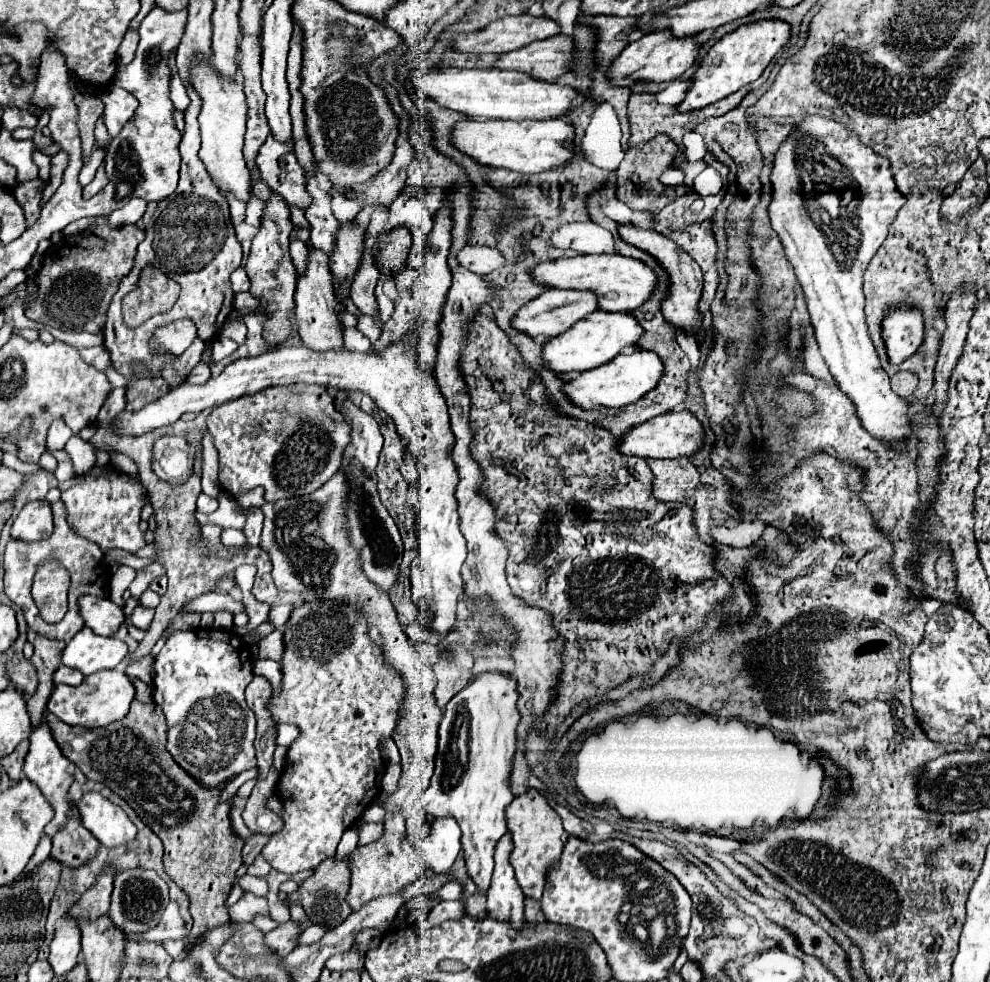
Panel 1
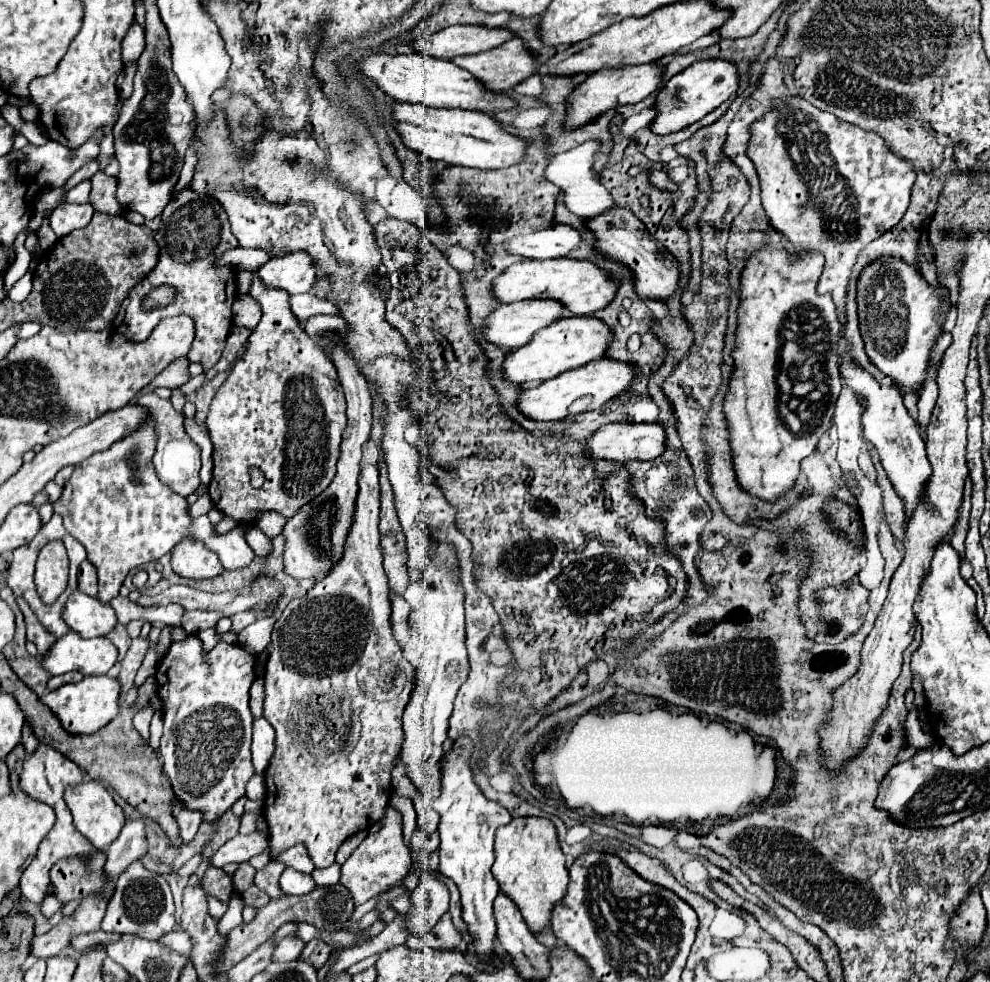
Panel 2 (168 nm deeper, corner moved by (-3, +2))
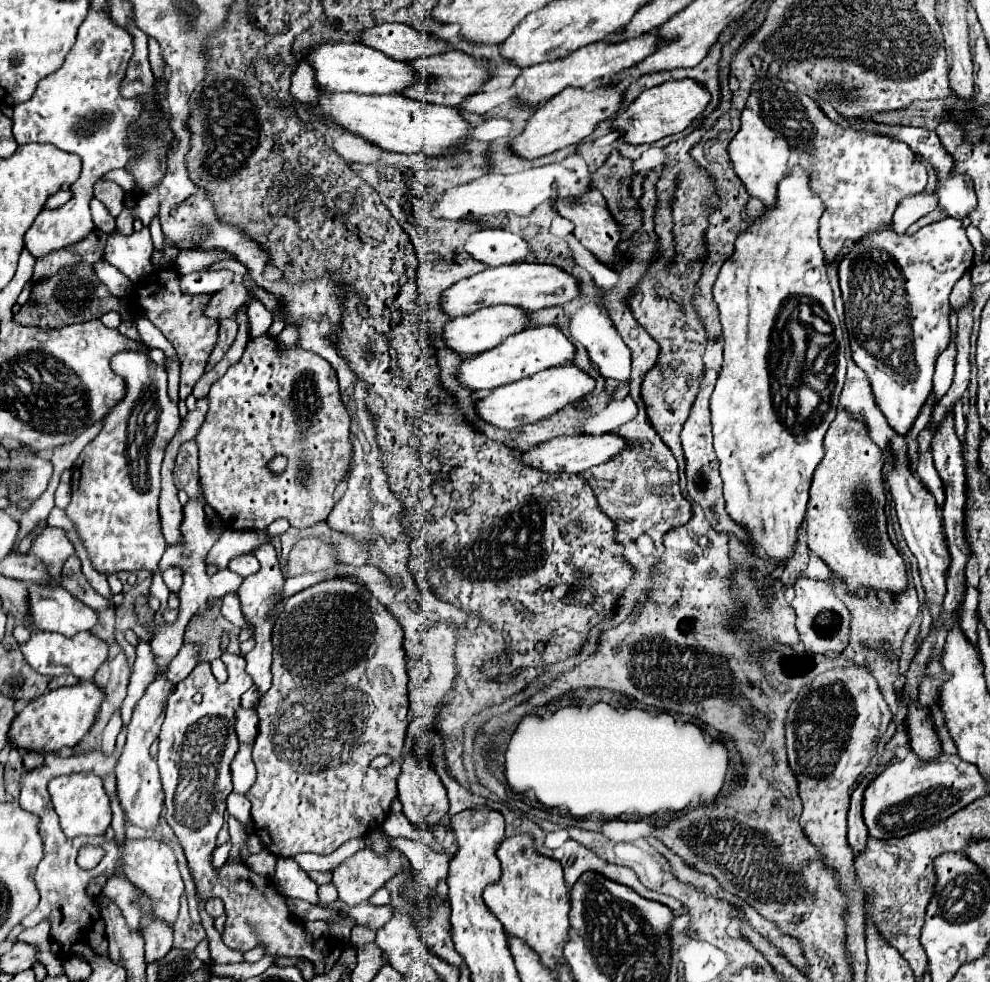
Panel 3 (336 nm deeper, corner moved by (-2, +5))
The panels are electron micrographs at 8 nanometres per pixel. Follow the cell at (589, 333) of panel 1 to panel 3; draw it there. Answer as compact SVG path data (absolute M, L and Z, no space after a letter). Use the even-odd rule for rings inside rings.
M541 325L541 327L529 327L517 335L511 335L501 345L479 353L475 357L469 357L459 367L459 381L461 385L467 385L475 391L481 389L495 389L513 381L521 381L521 377L531 377L533 373L539 373L549 367L567 365L575 357L575 345L561 333L561 327L557 325Z

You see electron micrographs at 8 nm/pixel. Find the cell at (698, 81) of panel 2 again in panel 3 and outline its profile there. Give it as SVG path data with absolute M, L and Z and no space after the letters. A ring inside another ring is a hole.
M677 79L677 81L665 81L657 87L651 87L643 91L629 107L625 113L617 115L613 127L623 131L623 139L633 145L641 143L655 143L657 139L663 139L667 135L681 133L687 129L693 119L697 119L709 105L711 93L705 85L701 85L695 79Z

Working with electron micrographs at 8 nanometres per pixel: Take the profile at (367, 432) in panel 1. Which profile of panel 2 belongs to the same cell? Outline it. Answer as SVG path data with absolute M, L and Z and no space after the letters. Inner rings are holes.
M374 464L364 466L358 482L358 498L356 498L356 510L354 510L354 524L350 528L350 534L346 538L344 554L334 564L334 568L318 580L304 596L294 598L288 602L288 606L282 610L280 618L274 624L272 632L272 644L270 644L270 658L266 662L266 674L264 674L264 718L272 724L276 730L276 750L266 766L266 800L264 800L264 820L268 824L270 832L270 844L274 852L284 852L286 848L294 844L304 844L308 848L308 854L316 868L328 868L334 864L336 850L340 844L350 838L356 832L366 830L374 822L380 822L386 806L392 796L392 768L396 766L398 758L398 744L402 744L402 714L404 708L410 700L410 690L412 690L412 664L404 660L402 650L392 634L392 624L390 624L390 588L388 588L388 578L382 568L382 550L380 550L380 534L378 534L378 512L380 512L380 488L378 488L378 468Z

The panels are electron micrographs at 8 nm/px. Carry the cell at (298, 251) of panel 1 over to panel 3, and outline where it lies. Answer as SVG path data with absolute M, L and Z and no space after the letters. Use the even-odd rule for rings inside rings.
M259 299L248 305L247 311L250 323L249 339L254 339L265 333L273 322L273 317Z

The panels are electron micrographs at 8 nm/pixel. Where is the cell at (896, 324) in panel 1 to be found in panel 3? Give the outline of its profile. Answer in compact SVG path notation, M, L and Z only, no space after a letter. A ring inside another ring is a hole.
M945 217L925 225L915 235L897 235L891 227L863 237L839 263L839 281L845 303L845 323L851 341L853 361L869 375L873 395L889 425L905 435L919 415L921 405L933 389L937 355L949 345L949 293L959 277L973 263L973 245L969 243L959 219Z

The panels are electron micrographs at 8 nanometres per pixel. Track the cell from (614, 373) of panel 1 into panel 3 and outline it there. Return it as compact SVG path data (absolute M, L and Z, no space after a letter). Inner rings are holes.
M569 363L569 365L545 369L541 373L535 373L533 377L493 389L487 397L479 399L477 411L485 421L493 423L495 427L517 429L521 425L529 425L529 423L547 419L547 417L555 415L557 411L561 411L563 407L581 401L585 395L589 395L595 389L595 385L597 385L597 381L589 373L585 373L577 365Z

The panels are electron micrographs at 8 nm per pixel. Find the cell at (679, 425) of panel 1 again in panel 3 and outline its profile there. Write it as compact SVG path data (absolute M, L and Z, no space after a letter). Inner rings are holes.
M605 433L605 435L563 435L551 441L545 441L537 447L533 447L531 451L527 451L523 455L523 461L527 465L539 467L547 473L557 473L557 471L567 471L567 473L583 473L587 469L591 469L593 465L611 461L613 457L617 457L617 453L623 453L625 449L629 449L629 443L625 441L625 437L615 435L615 433Z

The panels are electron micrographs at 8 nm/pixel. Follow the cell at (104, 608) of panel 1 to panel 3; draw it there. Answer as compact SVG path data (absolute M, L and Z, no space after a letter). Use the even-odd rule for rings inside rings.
M29 587L29 605L33 613L33 629L53 631L73 637L81 631L91 631L97 625L97 611L73 597L67 589Z

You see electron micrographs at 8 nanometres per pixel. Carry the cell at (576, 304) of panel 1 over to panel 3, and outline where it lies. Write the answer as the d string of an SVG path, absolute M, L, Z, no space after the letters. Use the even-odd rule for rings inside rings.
M513 305L485 307L485 309L479 309L477 313L449 321L445 325L443 337L445 337L447 347L457 351L459 355L477 355L477 353L483 353L483 351L489 351L489 349L501 345L501 341L505 341L509 335L515 335L515 333L527 329L529 319L531 319L531 311L525 311L521 307L513 307Z

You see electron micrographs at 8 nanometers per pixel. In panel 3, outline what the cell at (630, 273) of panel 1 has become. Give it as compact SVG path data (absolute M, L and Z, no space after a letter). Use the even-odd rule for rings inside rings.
M513 263L513 265L503 265L503 267L489 267L469 279L463 279L449 287L443 293L443 311L447 311L453 317L469 315L475 313L483 307L491 305L519 305L523 309L545 309L553 305L565 305L581 295L579 281L573 273L567 273L565 269L557 265L547 265L547 263Z

